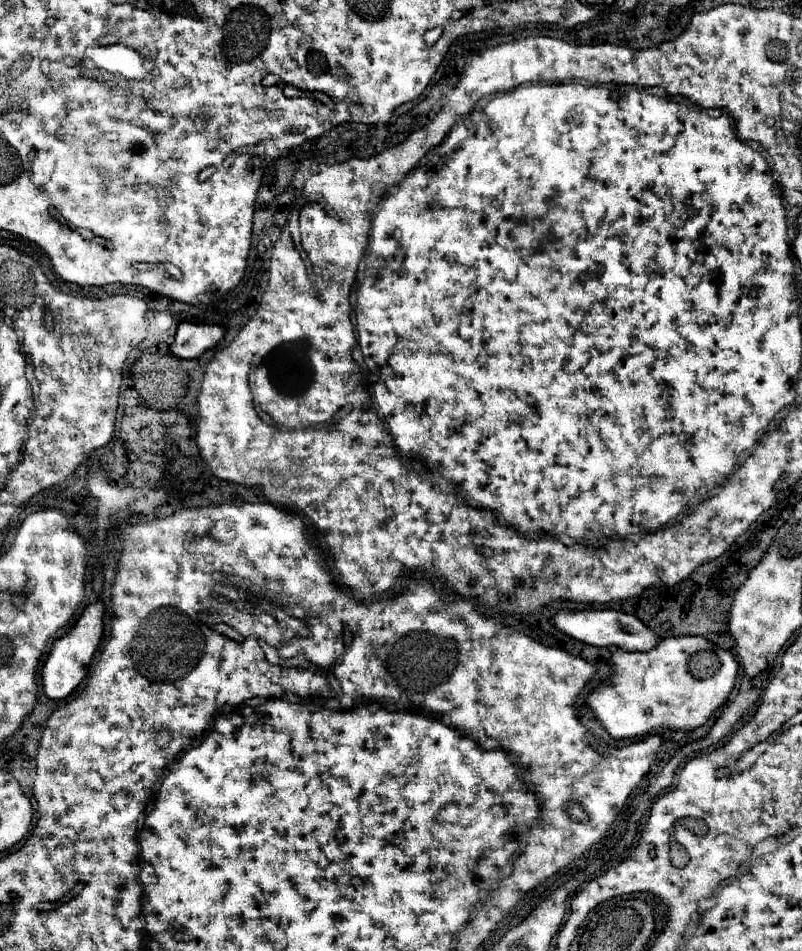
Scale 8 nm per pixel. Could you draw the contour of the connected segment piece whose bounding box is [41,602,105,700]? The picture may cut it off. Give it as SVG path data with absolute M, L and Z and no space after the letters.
M101 602L89 604L83 610L81 618L71 628L71 632L67 632L59 640L55 640L55 644L51 648L51 654L45 660L45 666L43 666L43 672L41 672L43 692L47 694L47 698L53 698L53 700L67 698L79 686L79 682L85 678L87 668L89 668L89 662L93 658L93 652L97 650L99 640L101 640L101 634L103 634L103 610L105 608L103 608Z

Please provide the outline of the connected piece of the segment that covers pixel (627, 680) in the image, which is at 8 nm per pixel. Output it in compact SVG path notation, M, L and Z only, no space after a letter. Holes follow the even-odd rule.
M701 636L663 638L647 652L609 648L609 654L611 674L607 684L589 692L587 706L613 740L633 740L655 730L695 730L703 726L727 700L739 668L729 650ZM691 672L699 672L699 678Z

